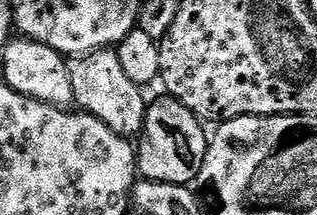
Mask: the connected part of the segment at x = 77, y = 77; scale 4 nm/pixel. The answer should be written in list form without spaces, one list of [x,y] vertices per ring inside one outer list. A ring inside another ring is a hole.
[[[112,48],[96,49],[93,53],[70,60],[69,70],[71,87],[75,91],[75,105],[80,112],[95,115],[95,119],[107,123],[107,127],[111,127],[111,131],[120,137],[131,139],[140,134],[147,97],[141,94],[144,93],[142,86],[127,79],[116,51]]]

